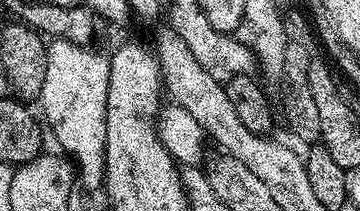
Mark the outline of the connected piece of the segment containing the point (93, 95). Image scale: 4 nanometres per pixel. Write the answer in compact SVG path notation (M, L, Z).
M53 38L46 49L44 84L38 103L42 105L45 124L51 127L59 145L72 155L79 171L81 185L88 191L98 190L105 184L107 147L107 89L110 78L110 61L88 45L74 44L68 40Z

